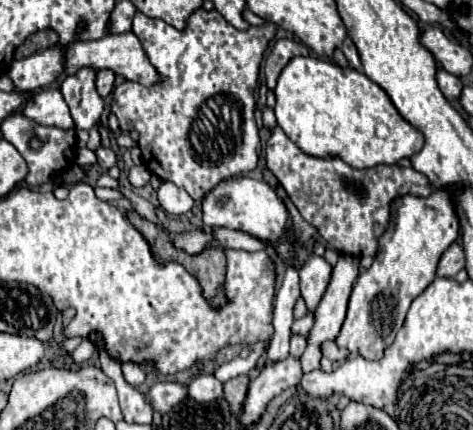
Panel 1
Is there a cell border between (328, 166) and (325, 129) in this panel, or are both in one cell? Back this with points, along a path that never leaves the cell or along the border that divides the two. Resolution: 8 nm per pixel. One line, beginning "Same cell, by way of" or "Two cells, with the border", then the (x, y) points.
Two cells, with the border (277, 126), (304, 153), (314, 157), (339, 157), (342, 161), (356, 169), (367, 169), (381, 164), (398, 164)

